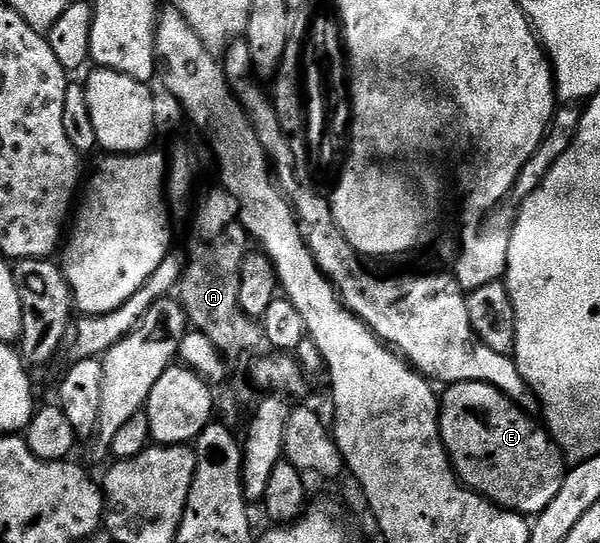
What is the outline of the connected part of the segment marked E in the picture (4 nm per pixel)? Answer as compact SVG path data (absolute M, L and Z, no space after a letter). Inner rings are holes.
M454 383L445 391L448 392L440 399L440 436L460 482L477 495L491 499L497 507L517 511L525 517L542 513L542 509L554 501L566 474L565 460L551 434L539 422L536 424L525 408L513 403L490 385Z

